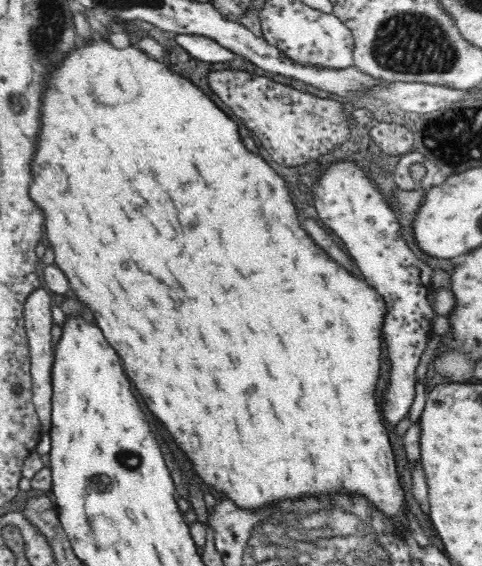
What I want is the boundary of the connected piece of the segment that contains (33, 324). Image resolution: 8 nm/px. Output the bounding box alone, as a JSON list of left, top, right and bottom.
[24,288,54,433]

